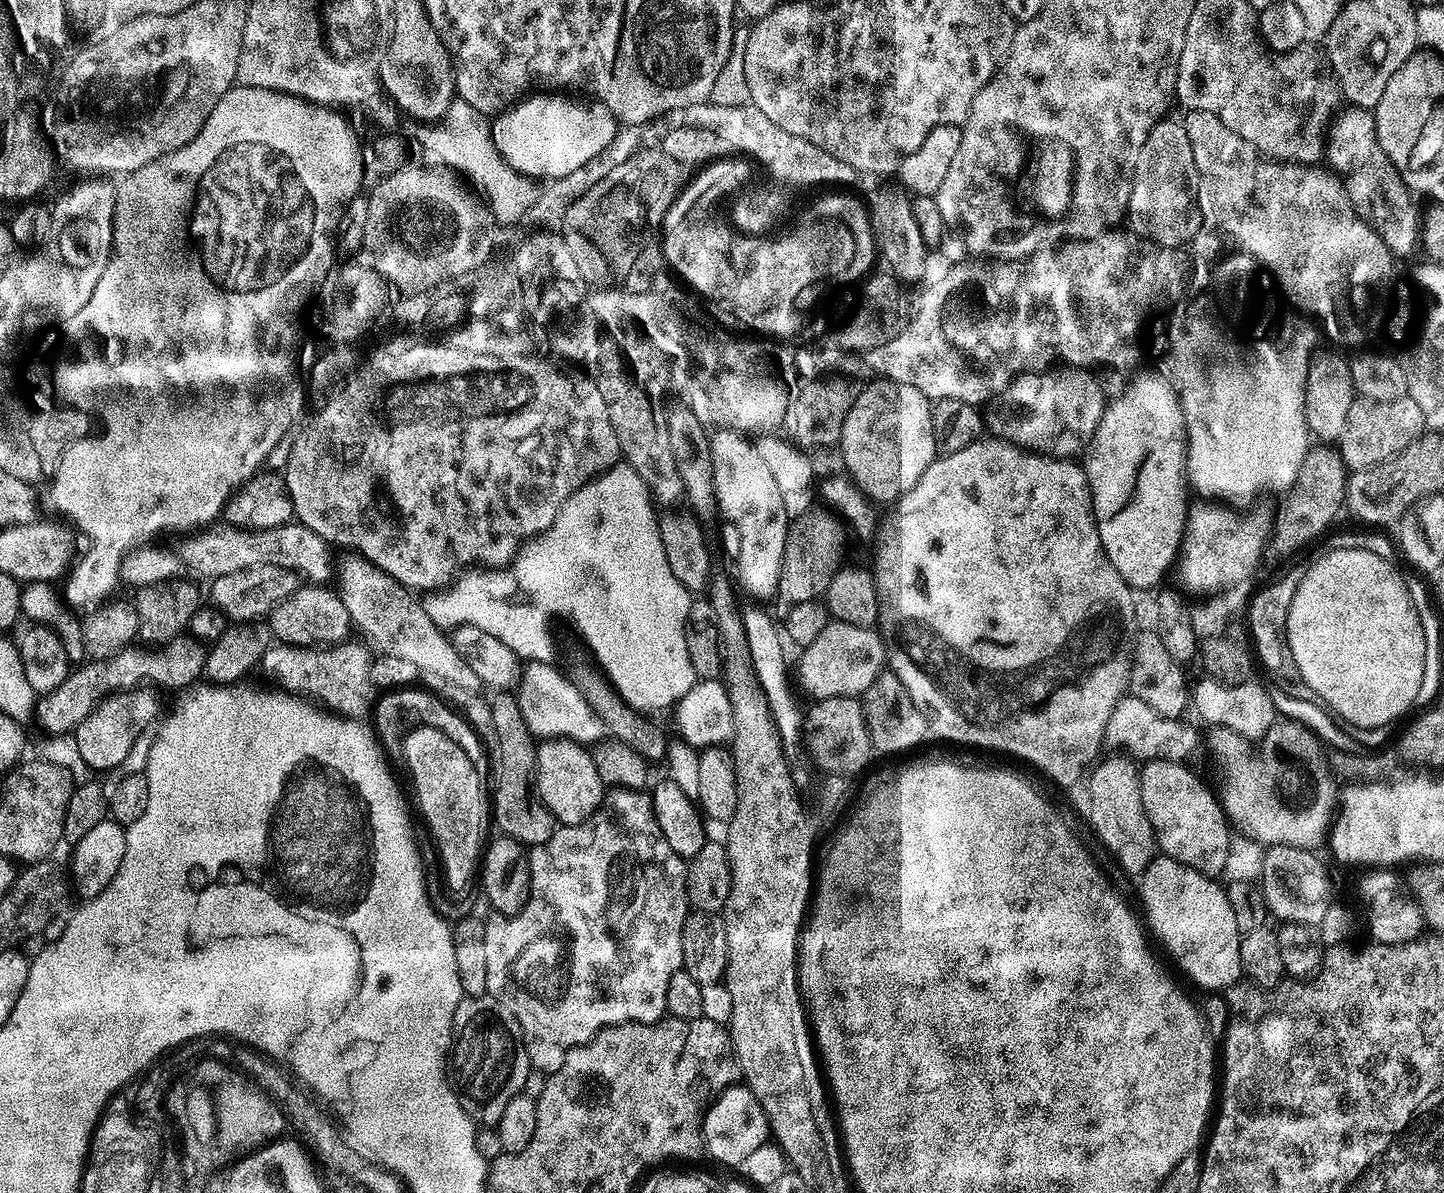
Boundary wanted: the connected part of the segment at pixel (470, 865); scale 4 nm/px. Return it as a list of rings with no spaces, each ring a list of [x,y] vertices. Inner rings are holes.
[[[412,726],[404,736],[404,764],[408,767],[408,776],[412,779],[412,792],[416,795],[416,804],[428,823],[428,832],[436,839],[436,848],[440,851],[440,864],[444,867],[444,880],[452,892],[460,892],[468,883],[473,883],[478,872],[478,861],[482,856],[480,835],[484,832],[484,812],[486,816],[486,788],[480,785],[481,769],[466,758],[466,750],[458,742],[450,742],[442,730]]]

